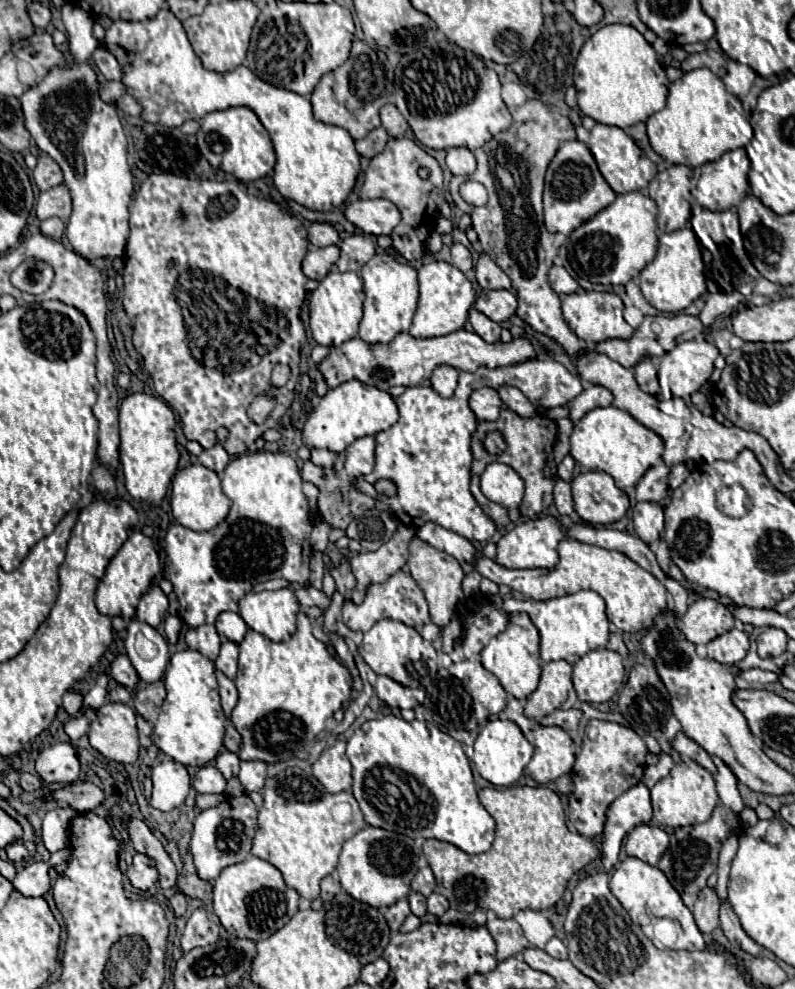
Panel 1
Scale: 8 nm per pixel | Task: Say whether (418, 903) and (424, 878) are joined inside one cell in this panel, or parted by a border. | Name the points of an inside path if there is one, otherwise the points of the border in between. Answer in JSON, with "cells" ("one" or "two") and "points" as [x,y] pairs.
{"cells":"two","points":[[410,891],[418,892],[419,894],[423,894],[423,896],[427,897]]}

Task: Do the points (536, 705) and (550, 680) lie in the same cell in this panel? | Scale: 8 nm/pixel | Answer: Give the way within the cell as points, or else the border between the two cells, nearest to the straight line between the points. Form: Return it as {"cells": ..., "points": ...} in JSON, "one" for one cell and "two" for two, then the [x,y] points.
{"cells":"one","points":[[542,692]]}

